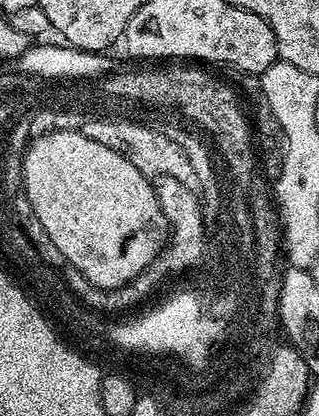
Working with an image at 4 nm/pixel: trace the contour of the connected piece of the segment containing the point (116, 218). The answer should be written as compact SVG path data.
M57 130L31 141L23 157L23 192L57 245L60 258L98 288L130 285L169 240L169 224L155 185L129 159L87 138L81 131Z

